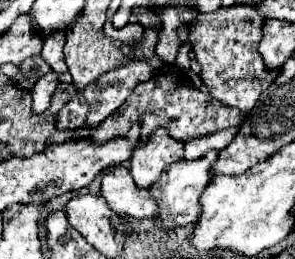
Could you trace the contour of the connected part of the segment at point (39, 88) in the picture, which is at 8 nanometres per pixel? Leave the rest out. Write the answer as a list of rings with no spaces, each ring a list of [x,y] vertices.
[[[53,71],[49,72],[37,81],[30,92],[33,102],[33,112],[41,114],[49,108],[50,100],[58,83],[58,75]]]

